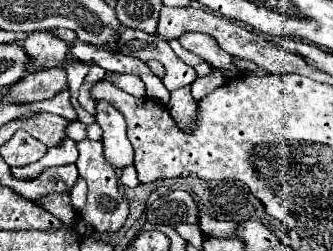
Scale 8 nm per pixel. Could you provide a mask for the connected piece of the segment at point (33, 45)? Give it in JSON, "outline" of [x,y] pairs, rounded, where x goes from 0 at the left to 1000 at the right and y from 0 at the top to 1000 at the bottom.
{"outline":[[[156,120],[90,127],[66,167],[66,183],[78,215],[96,231],[96,255],[90,255],[96,287],[180,263],[210,191],[210,175],[186,159],[174,135],[162,135]]]}

